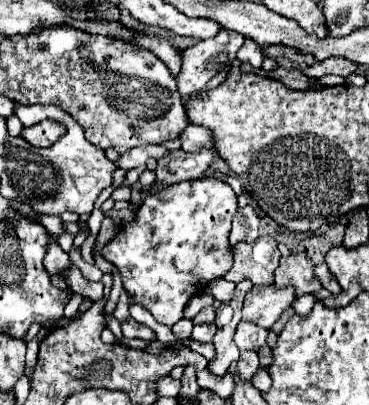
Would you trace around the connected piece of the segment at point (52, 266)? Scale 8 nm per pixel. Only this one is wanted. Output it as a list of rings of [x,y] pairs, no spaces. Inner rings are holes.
[[[52,238],[52,242],[48,242],[48,254],[44,256],[44,266],[50,274],[60,274],[66,266],[70,264],[68,254],[58,246],[58,242]]]

